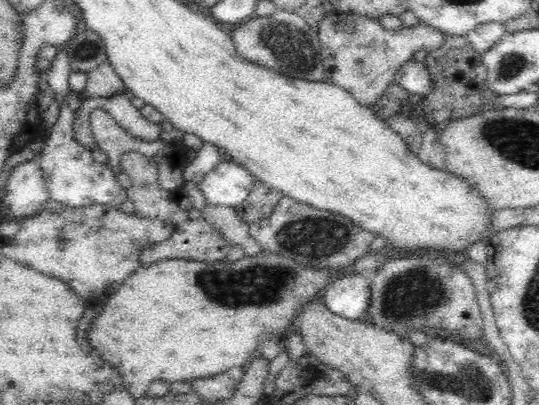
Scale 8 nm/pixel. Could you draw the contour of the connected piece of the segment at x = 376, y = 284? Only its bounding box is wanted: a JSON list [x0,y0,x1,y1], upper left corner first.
[363,253,483,342]

